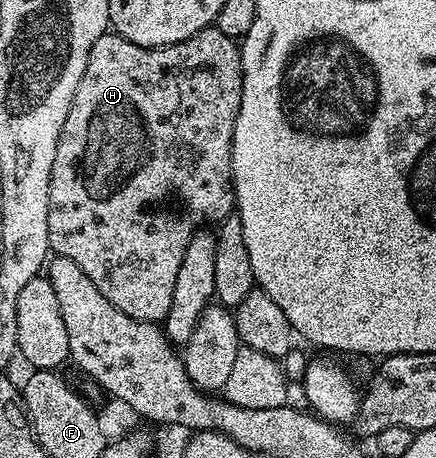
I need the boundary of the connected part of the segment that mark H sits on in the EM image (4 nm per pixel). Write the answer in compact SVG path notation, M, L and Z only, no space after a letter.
M210 25L203 28L199 33L195 33L187 41L179 41L178 43L172 43L166 47L144 47L143 45L135 45L116 33L101 35L99 41L95 41L95 45L91 45L91 57L87 61L87 69L83 69L83 78L79 80L79 89L75 89L75 97L71 101L71 109L67 113L67 121L63 121L63 129L59 133L59 145L55 145L55 161L51 165L51 181L49 182L49 212L47 213L49 249L53 255L62 255L71 261L75 261L75 265L79 265L79 269L83 269L83 273L87 273L87 277L91 277L91 281L95 281L95 289L99 289L99 293L103 293L103 297L107 297L107 301L111 301L111 305L115 305L115 309L123 309L123 313L127 313L127 317L135 317L139 321L147 321L148 323L156 324L160 324L167 317L167 313L171 309L171 293L175 293L175 277L179 274L179 264L183 261L183 253L187 250L187 241L191 241L191 237L196 235L199 229L204 228L206 224L208 224L205 222L212 217L213 202L217 199L216 193L213 192L213 182L216 181L217 174L219 174L220 171L228 172L231 167L233 130L235 129L235 121L239 113L239 105L241 104L242 89L241 48L238 40L227 37L227 33L219 33L219 29L216 25Z

